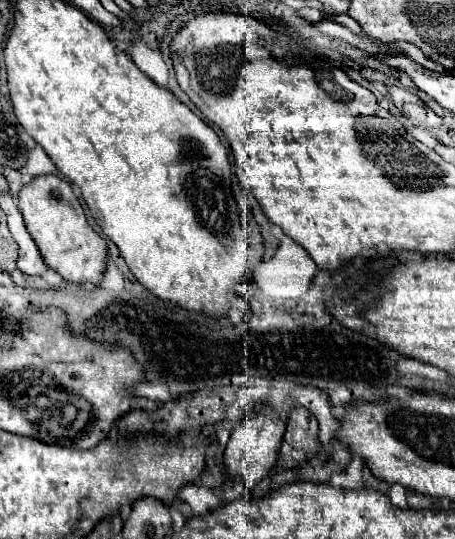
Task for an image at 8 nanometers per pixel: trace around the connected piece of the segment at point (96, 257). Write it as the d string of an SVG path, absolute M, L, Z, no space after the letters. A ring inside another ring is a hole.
M37 176L21 190L17 206L21 208L27 232L53 272L57 272L65 282L101 286L109 260L109 248L105 240L89 226L83 206L73 194L69 182L57 176Z

